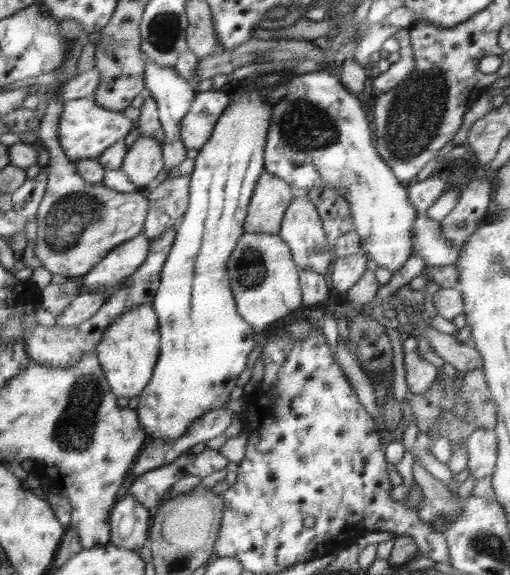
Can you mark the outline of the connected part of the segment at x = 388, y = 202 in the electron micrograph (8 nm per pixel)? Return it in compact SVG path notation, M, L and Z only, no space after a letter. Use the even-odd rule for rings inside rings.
M327 70L313 71L311 73L303 74L296 77L294 80L285 84L288 94L283 99L278 100L273 104L273 110L271 113L271 124L269 125L269 131L267 131L266 145L264 148L264 170L278 176L288 182L292 187L303 189L312 189L315 187L333 187L337 189L349 203L350 211L353 215L353 228L361 239L360 248L367 254L367 256L378 266L387 268L391 272L395 273L400 270L402 266L407 262L407 259L412 255L413 250L413 227L415 219L418 217L419 212L411 204L409 200L407 183L402 183L391 170L391 167L379 156L378 150L371 142L371 130L369 129L369 120L367 120L367 114L363 111L361 101L357 99L356 94L347 90L340 81L340 75L333 74Z

